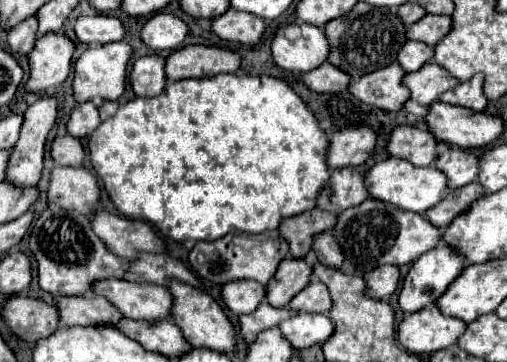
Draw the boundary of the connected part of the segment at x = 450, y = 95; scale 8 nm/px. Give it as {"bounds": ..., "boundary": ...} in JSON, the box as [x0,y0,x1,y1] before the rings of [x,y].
{"bounds":[441,74,487,110],"boundary":[[[475,74],[471,80],[467,82],[461,82],[455,90],[451,92],[445,92],[441,96],[443,102],[447,104],[455,104],[455,106],[465,106],[465,108],[471,108],[471,110],[485,110],[487,106],[487,98],[483,94],[483,76],[481,74]]]}

